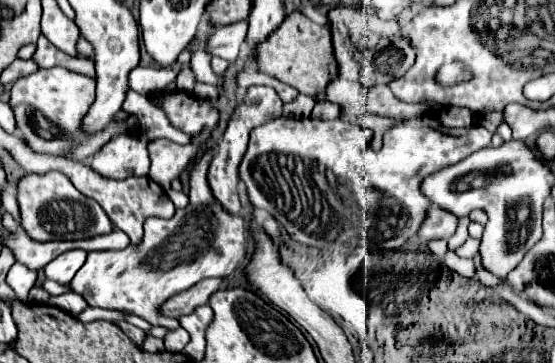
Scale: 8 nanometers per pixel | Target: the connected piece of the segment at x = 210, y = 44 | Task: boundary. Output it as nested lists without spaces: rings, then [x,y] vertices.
[[[239,21],[239,23],[231,23],[231,25],[223,25],[213,29],[209,35],[201,37],[195,35],[193,43],[189,43],[187,51],[195,53],[195,51],[207,51],[209,55],[227,59],[229,63],[233,63],[243,47],[245,35],[247,35],[247,21]]]

